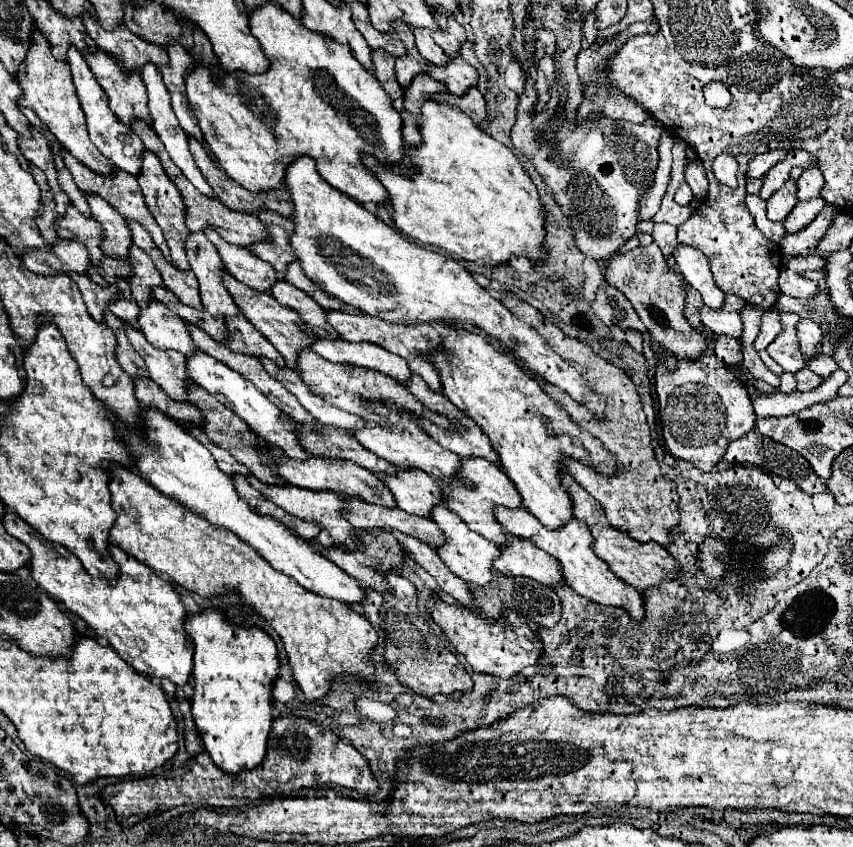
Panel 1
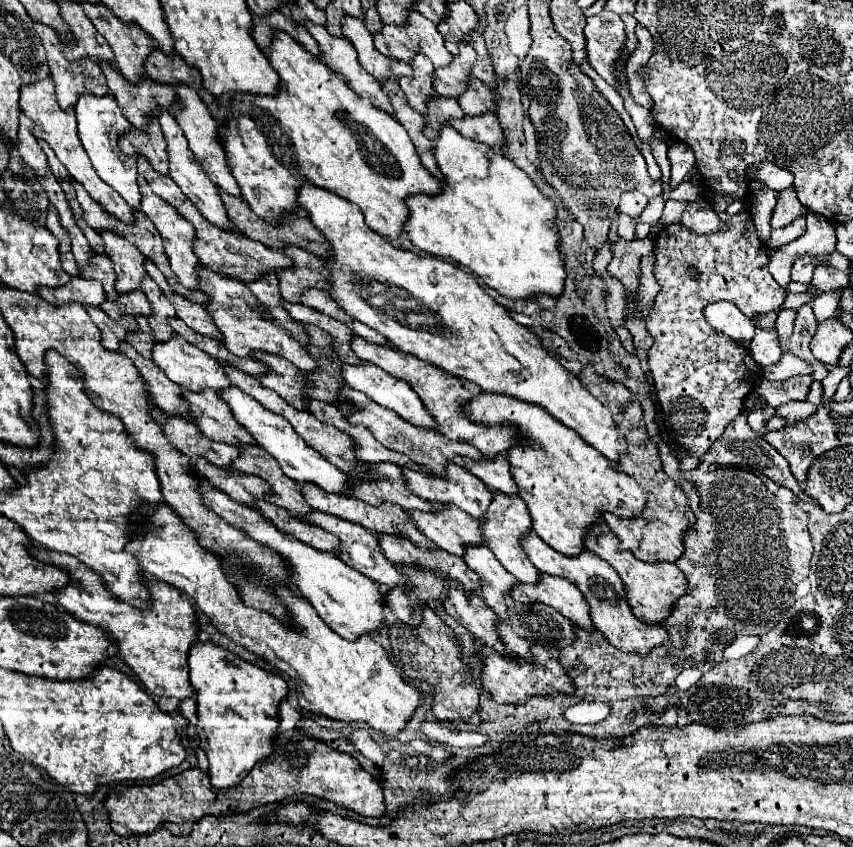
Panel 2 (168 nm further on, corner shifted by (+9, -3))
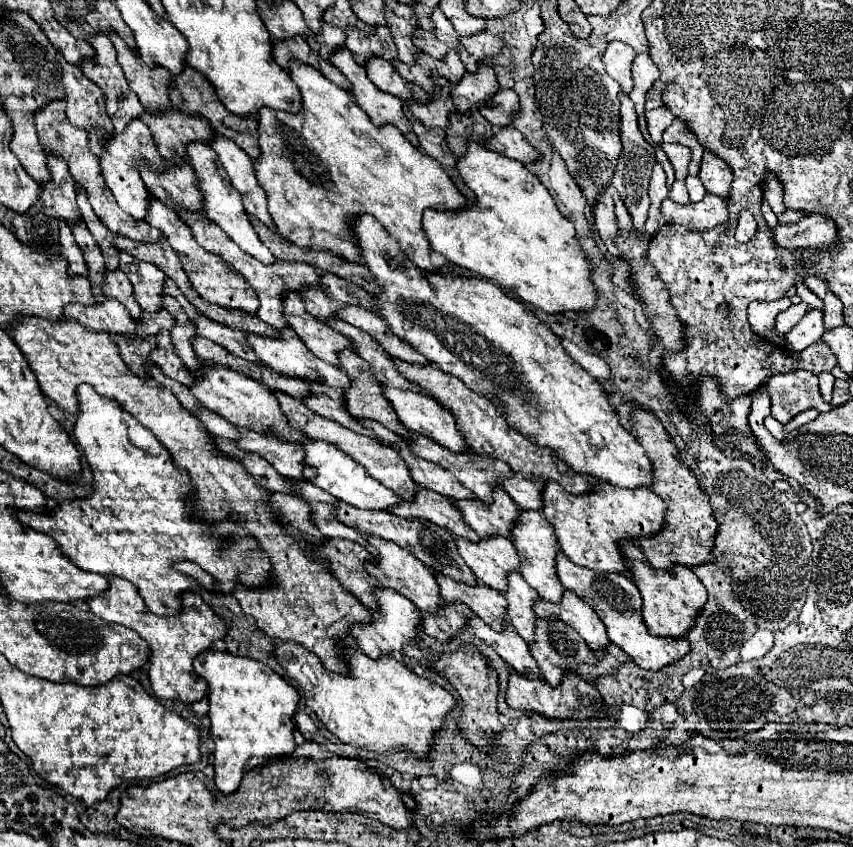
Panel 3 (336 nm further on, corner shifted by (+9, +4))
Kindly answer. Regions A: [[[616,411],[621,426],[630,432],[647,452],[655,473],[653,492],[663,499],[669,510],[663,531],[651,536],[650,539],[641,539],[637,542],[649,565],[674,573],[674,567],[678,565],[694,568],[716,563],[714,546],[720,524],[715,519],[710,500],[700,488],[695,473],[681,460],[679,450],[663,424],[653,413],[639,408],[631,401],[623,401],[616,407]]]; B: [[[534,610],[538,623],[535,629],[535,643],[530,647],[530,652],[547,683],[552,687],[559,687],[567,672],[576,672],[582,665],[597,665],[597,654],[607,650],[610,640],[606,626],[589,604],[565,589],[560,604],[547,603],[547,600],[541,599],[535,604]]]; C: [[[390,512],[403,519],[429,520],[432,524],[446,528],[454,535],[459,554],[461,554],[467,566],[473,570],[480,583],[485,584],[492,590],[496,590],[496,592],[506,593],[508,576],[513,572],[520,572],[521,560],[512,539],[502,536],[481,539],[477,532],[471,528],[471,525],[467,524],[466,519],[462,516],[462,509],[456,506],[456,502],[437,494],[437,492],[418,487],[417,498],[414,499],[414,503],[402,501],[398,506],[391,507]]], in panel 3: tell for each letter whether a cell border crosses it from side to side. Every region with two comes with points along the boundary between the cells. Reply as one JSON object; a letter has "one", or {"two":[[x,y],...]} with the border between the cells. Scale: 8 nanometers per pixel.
{"A":"one","B":{"two":[[538,618],[541,617],[547,622],[560,619],[567,626],[572,627],[596,654]]},"C":{"two":[[454,536],[464,538],[469,542],[477,542],[482,539]]}}

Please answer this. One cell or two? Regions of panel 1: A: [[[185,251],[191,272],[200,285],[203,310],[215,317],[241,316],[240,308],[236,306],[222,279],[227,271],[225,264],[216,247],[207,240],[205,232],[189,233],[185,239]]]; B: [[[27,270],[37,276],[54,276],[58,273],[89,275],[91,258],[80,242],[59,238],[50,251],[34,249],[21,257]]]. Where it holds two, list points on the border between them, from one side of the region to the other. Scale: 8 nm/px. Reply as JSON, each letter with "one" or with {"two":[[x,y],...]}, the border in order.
{"A":"one","B":"one"}

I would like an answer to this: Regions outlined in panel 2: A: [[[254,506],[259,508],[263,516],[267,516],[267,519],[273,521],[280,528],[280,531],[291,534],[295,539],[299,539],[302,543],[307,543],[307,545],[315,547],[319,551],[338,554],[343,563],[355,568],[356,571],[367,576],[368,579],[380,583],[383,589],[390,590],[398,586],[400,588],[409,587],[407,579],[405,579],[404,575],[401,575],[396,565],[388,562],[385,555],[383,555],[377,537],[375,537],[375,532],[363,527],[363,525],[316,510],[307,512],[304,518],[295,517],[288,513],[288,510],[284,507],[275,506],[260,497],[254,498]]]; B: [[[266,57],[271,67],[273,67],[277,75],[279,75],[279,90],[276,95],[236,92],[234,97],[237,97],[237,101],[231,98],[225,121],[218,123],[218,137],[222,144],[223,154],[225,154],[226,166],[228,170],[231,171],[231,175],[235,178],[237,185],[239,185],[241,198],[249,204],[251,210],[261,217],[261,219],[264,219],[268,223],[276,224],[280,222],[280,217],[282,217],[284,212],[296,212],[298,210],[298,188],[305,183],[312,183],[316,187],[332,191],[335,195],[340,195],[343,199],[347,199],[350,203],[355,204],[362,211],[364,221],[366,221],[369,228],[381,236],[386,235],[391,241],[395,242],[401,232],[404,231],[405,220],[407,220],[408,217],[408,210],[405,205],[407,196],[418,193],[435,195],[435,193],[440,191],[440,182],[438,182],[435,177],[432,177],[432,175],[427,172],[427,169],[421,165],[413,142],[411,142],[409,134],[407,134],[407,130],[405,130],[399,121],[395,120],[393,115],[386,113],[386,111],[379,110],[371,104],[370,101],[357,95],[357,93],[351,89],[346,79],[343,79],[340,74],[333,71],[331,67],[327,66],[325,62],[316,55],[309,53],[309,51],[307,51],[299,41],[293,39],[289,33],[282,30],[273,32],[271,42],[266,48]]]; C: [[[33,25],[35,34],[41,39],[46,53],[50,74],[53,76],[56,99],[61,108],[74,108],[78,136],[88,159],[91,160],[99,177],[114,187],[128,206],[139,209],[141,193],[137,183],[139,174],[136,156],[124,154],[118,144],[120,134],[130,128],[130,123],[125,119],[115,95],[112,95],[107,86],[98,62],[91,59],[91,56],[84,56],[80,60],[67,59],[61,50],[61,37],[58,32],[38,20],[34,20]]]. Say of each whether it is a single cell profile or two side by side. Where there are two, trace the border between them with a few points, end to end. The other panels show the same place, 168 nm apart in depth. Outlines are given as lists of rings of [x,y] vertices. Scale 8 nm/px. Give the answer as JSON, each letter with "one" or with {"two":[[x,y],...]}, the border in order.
{"A":{"two":[[303,519],[318,524],[335,537],[337,540],[336,553]]},"B":"one","C":{"two":[[110,90],[103,94],[83,92],[75,100],[74,107]]}}

